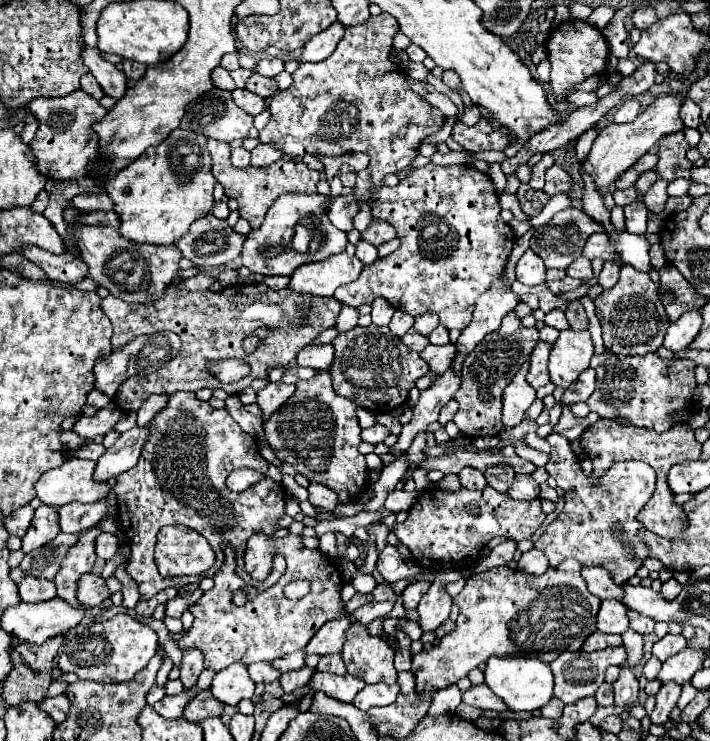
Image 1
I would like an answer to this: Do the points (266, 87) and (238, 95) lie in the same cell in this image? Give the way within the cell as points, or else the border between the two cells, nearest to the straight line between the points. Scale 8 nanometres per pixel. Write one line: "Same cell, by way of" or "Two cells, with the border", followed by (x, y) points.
Two cells, with the border (245, 89), (249, 90), (249, 92), (253, 92), (253, 94), (258, 94), (259, 96), (262, 96), (267, 102)

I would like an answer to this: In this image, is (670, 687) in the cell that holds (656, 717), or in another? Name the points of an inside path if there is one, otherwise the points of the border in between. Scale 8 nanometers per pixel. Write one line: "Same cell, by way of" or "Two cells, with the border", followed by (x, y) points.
Same cell, by way of (656, 713), (670, 701)

